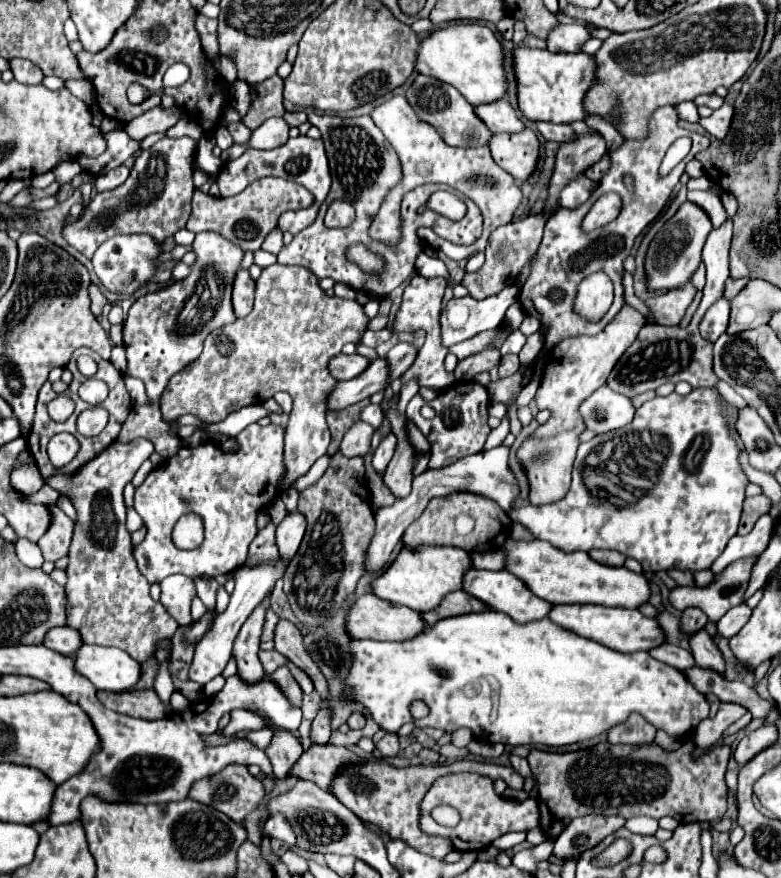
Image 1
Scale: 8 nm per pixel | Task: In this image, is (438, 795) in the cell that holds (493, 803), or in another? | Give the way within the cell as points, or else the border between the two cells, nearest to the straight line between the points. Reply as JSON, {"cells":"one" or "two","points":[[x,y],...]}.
{"cells":"one","points":[[466,795]]}

